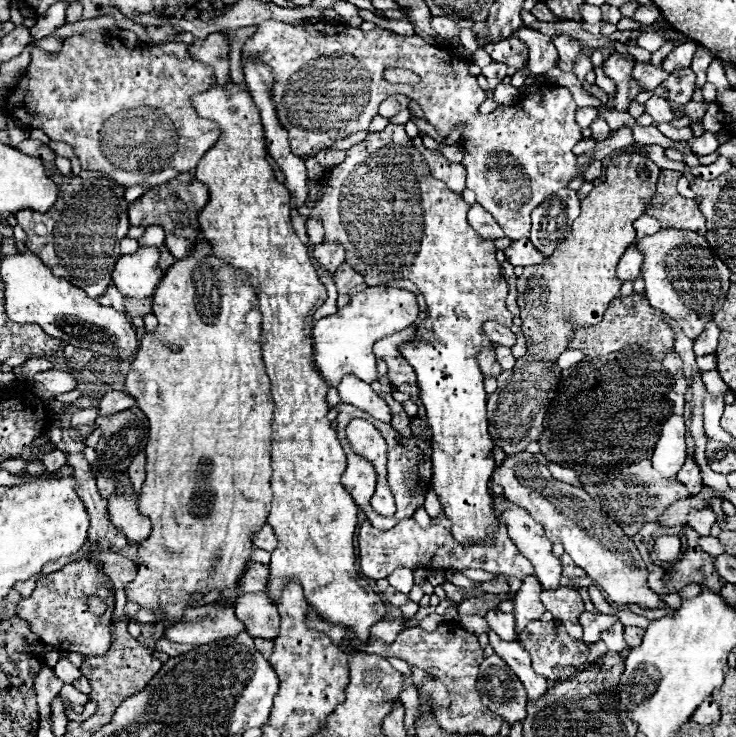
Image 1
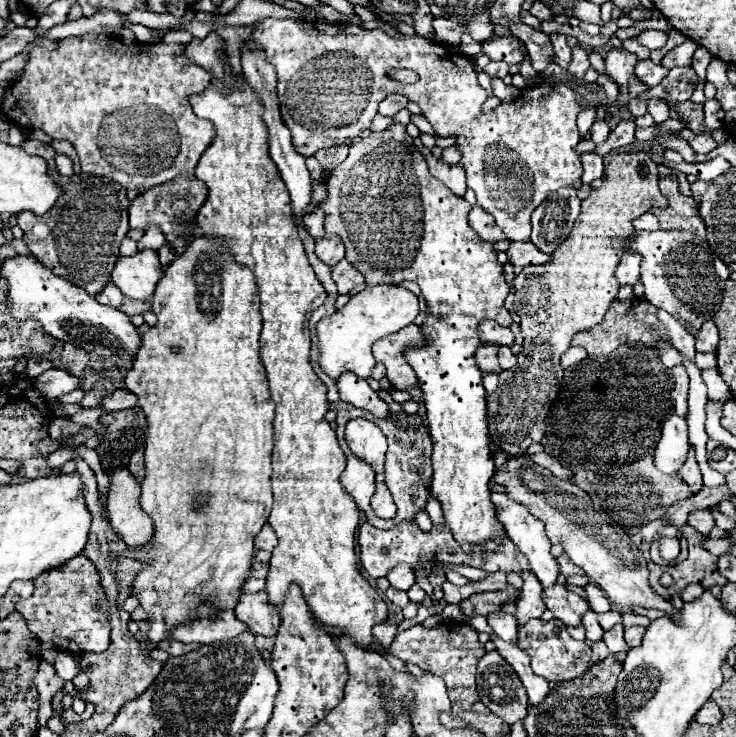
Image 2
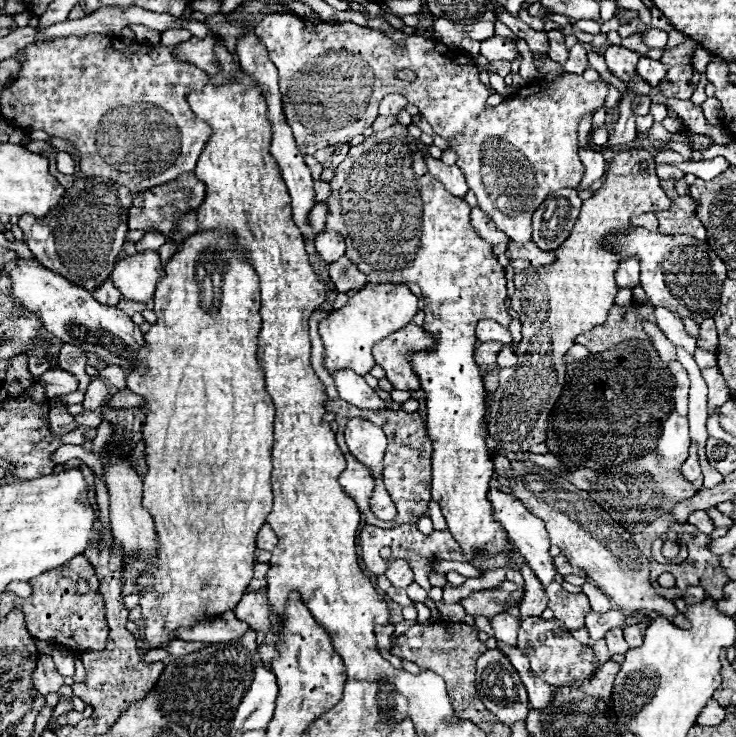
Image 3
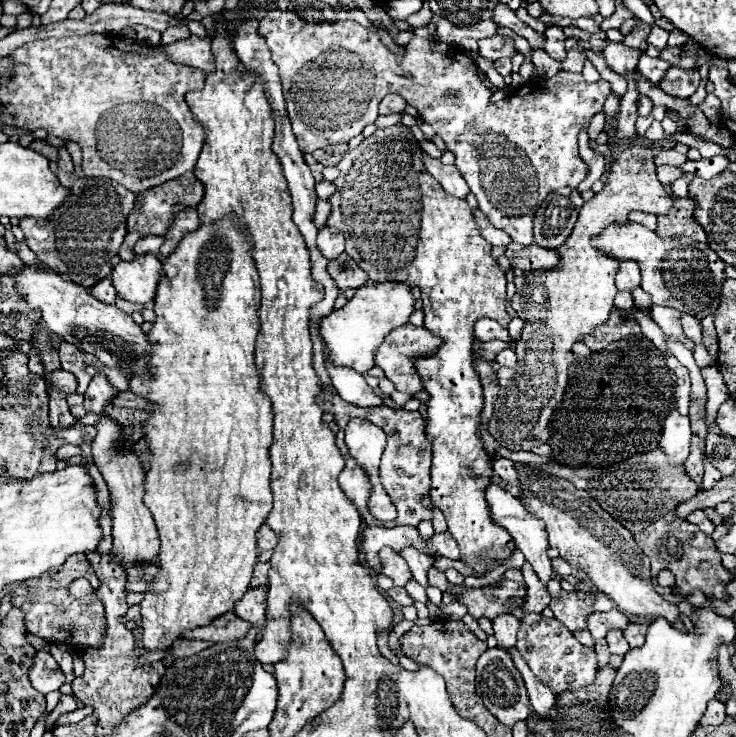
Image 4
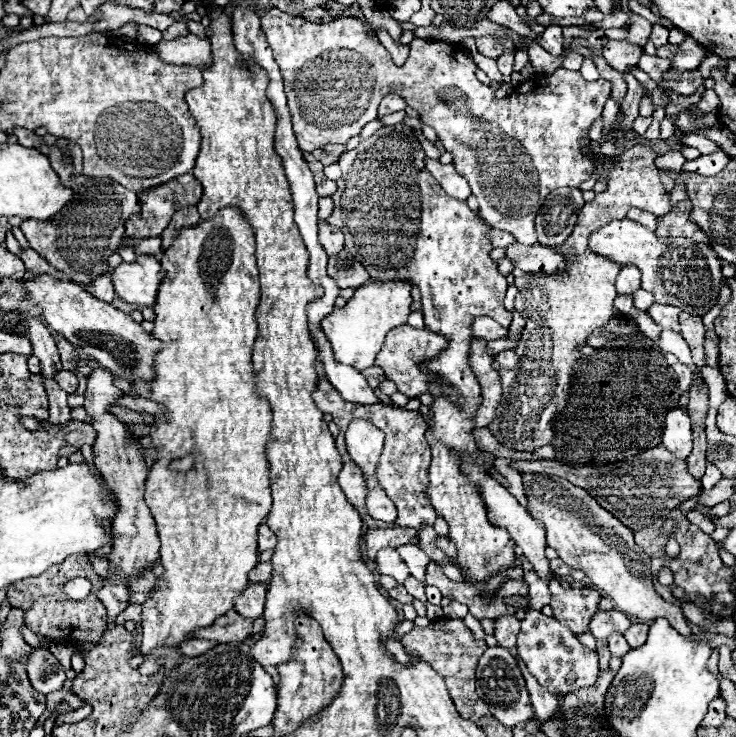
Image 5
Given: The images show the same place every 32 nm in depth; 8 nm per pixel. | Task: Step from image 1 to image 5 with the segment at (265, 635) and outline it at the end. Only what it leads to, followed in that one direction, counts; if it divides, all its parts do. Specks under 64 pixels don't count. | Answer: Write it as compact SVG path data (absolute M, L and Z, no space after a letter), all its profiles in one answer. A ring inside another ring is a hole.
M248 584L248 588L234 600L234 610L250 620L258 620L264 614L266 584Z

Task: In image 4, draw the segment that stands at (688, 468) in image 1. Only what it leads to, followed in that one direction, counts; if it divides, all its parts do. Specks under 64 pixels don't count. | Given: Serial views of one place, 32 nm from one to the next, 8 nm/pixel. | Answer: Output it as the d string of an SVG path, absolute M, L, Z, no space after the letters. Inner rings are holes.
M692 440L692 446L690 446L690 456L688 460L684 462L684 470L690 478L694 478L694 482L698 482L698 486L702 484L702 474L704 474L704 468L702 468L702 448L704 444L700 440Z

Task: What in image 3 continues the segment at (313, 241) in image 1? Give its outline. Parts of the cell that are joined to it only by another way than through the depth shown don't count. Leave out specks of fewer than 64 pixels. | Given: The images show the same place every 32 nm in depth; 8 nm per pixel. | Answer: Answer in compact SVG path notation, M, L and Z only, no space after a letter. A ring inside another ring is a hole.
M318 202L318 204L314 206L314 210L310 212L308 222L310 222L310 226L312 226L312 230L314 230L316 236L322 234L324 222L326 222L326 206L324 206L324 202Z

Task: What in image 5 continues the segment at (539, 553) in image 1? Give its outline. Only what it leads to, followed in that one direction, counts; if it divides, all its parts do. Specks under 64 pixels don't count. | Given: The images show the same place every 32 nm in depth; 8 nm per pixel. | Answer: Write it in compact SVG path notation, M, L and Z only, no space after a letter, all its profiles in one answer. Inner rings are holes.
M464 462L462 468L464 468L464 472L470 476L472 482L480 484L480 492L482 492L482 498L484 498L484 502L486 502L490 522L496 524L496 526L500 526L500 528L506 528L506 530L508 530L510 538L516 542L518 548L522 548L526 560L534 566L536 574L538 574L542 580L546 580L546 578L550 576L550 562L548 562L548 558L546 558L546 554L544 554L544 550L546 550L548 544L546 544L546 532L544 532L542 522L538 522L536 518L532 518L532 516L528 514L528 510L526 510L504 486L500 486L500 482L496 482L490 474L484 474L482 470L478 470L478 466L472 466L470 462Z

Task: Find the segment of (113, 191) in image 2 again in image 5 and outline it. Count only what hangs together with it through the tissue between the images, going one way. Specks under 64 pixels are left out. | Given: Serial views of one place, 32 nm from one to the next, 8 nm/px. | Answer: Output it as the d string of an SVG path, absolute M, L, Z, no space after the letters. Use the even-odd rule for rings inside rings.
M36 144L38 152L46 154L50 158L52 168L60 176L62 184L74 190L74 198L58 212L50 222L34 222L24 220L20 224L24 236L28 238L28 244L32 250L36 250L52 268L68 274L68 278L76 284L88 286L98 276L110 272L108 258L120 248L124 238L124 224L130 218L130 214L138 212L138 194L132 190L126 190L114 180L108 178L90 178L84 174L78 174L72 168L62 166L62 152L54 146Z

